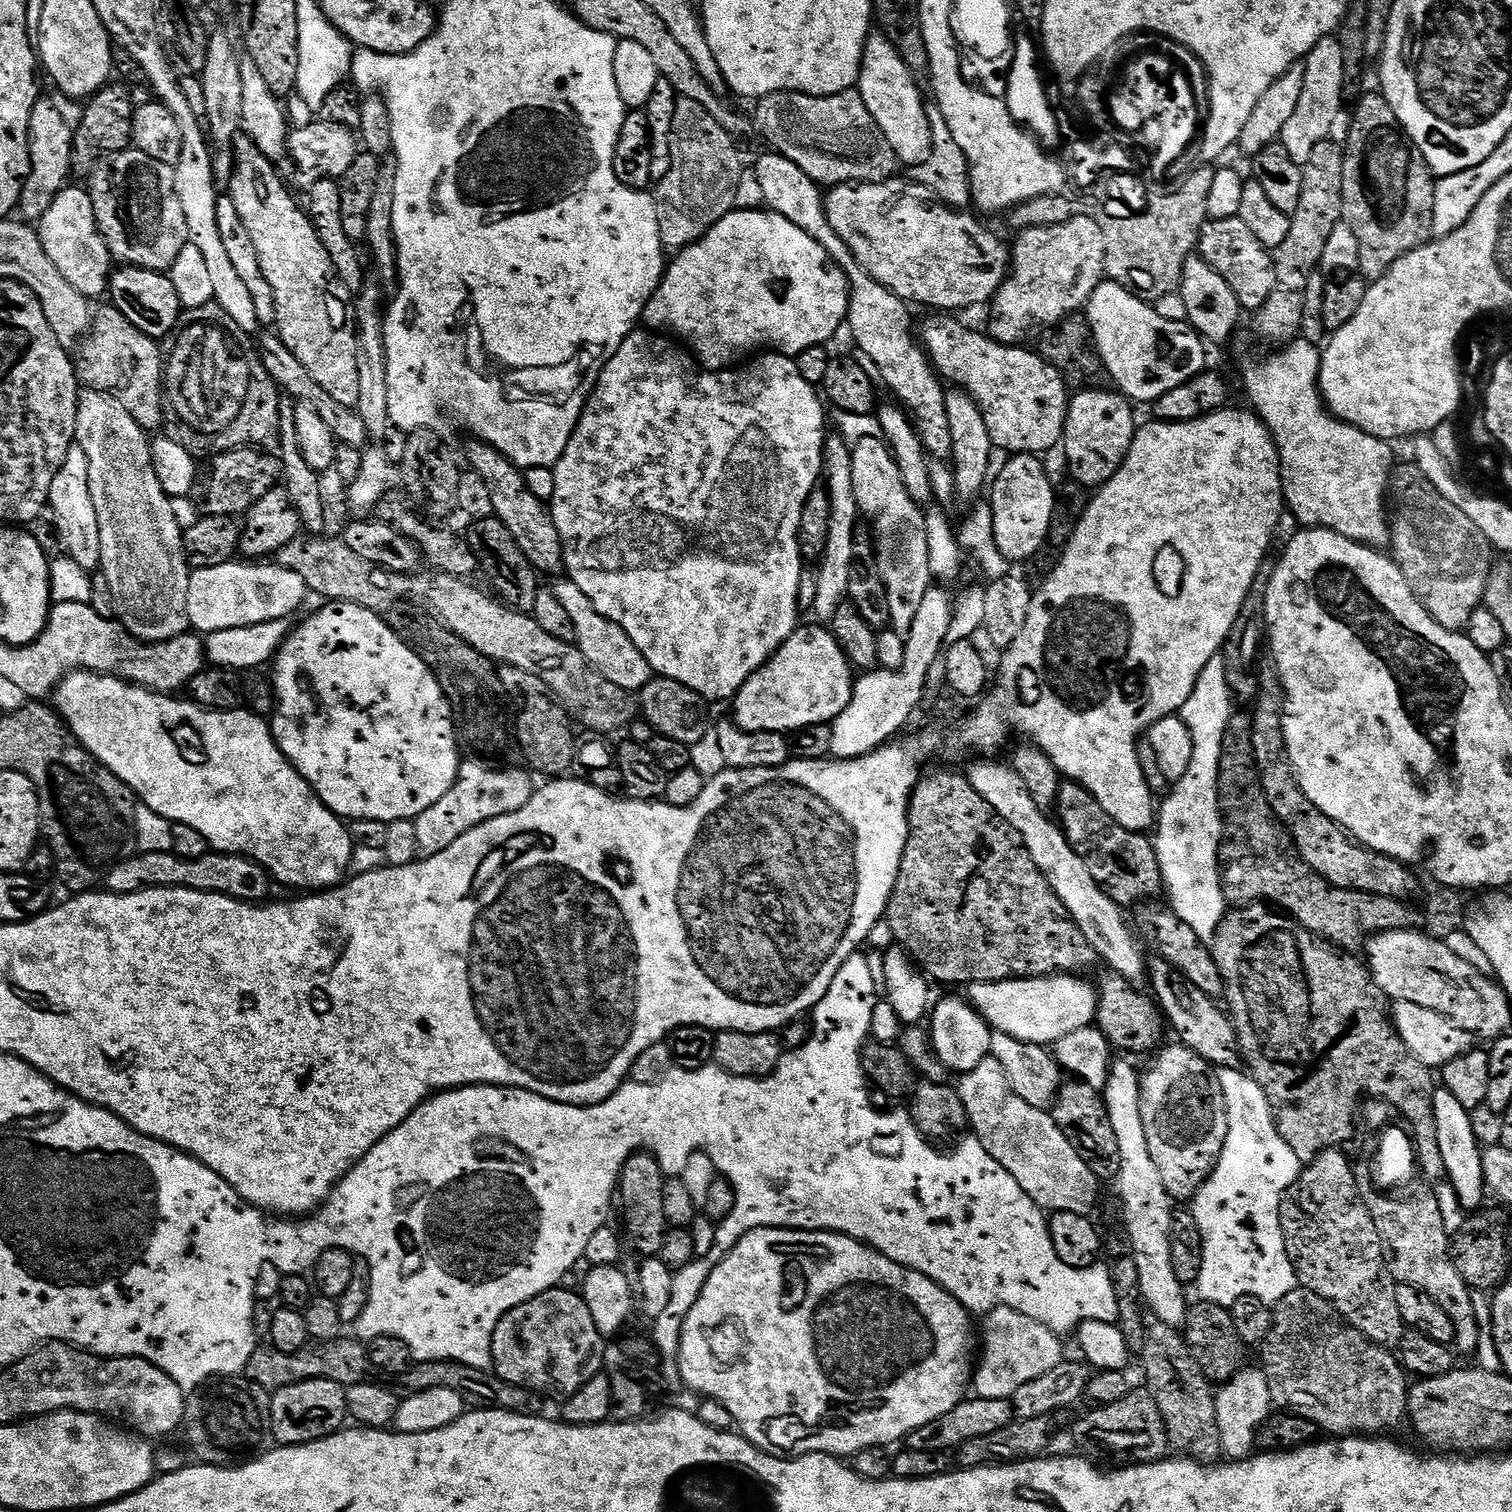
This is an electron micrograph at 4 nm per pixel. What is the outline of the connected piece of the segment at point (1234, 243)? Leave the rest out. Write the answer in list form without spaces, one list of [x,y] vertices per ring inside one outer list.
[[[1240,216],[1209,220],[1204,224],[1200,231],[1198,254],[1206,262],[1210,262],[1210,266],[1214,266],[1214,270],[1218,270],[1218,274],[1222,274],[1226,282],[1230,282],[1230,290],[1234,290],[1245,313],[1259,312],[1266,298],[1270,298],[1270,294],[1278,290],[1273,253],[1264,248],[1258,238],[1254,238],[1254,233],[1246,227],[1246,222],[1242,222]]]

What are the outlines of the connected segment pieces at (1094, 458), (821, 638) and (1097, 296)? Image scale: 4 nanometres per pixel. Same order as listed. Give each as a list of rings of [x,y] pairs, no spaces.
[[[1080,390],[1068,402],[1062,449],[1072,471],[1071,479],[1081,486],[1105,484],[1122,466],[1136,437],[1138,421],[1132,417],[1133,405],[1119,391],[1108,391]]]
[[[797,627],[796,631],[790,634],[790,638],[786,638],[783,646],[750,678],[746,678],[746,682],[730,704],[733,712],[731,715],[739,728],[747,732],[795,734],[806,726],[831,724],[838,718],[838,714],[842,714],[842,710],[846,710],[852,697],[854,683],[852,662],[842,650],[842,646],[838,646],[838,642],[827,627],[816,627],[820,628]]]
[[[1105,279],[1094,290],[1086,305],[1086,319],[1092,327],[1092,339],[1108,368],[1111,383],[1129,401],[1157,400],[1174,390],[1174,386],[1182,386],[1182,382],[1190,382],[1190,378],[1205,371],[1206,344],[1191,324],[1162,318],[1147,299],[1113,280]]]

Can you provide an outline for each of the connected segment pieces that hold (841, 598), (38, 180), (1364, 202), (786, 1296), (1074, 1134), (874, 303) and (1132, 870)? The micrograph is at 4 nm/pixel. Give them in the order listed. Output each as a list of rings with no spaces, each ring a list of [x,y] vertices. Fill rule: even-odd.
[[[829,435],[824,441],[824,470],[828,497],[830,498],[830,538],[826,538],[826,550],[818,560],[818,595],[814,598],[812,612],[817,621],[831,622],[838,606],[848,600],[848,583],[854,579],[856,555],[856,520],[861,519],[860,507],[854,498],[854,466],[849,441]]]
[[[41,98],[36,101],[32,117],[28,141],[32,155],[32,169],[30,178],[22,190],[19,215],[28,222],[38,222],[54,206],[54,198],[69,183],[68,176],[72,172],[72,137],[74,129],[68,125],[66,118],[56,108],[55,99]]]
[[[1379,91],[1367,92],[1355,101],[1348,141],[1342,144],[1342,220],[1358,238],[1359,275],[1371,282],[1385,276],[1398,258],[1433,239],[1436,180],[1424,155],[1404,135],[1388,99]]]
[[[755,1228],[754,1231],[747,1232],[745,1236],[720,1259],[720,1264],[713,1272],[708,1273],[708,1281],[702,1286],[702,1292],[698,1298],[698,1302],[694,1302],[693,1308],[685,1316],[685,1322],[681,1330],[679,1366],[681,1368],[681,1376],[684,1379],[685,1389],[691,1390],[691,1388],[693,1388],[694,1391],[701,1392],[699,1394],[701,1397],[717,1400],[719,1404],[726,1406],[726,1410],[730,1410],[730,1414],[734,1414],[734,1422],[740,1435],[746,1437],[755,1448],[762,1449],[766,1454],[791,1458],[793,1456],[805,1456],[806,1454],[821,1452],[827,1456],[851,1458],[854,1453],[861,1452],[867,1448],[889,1446],[888,1444],[894,1443],[895,1440],[903,1441],[914,1430],[918,1430],[922,1426],[934,1422],[934,1418],[942,1418],[942,1414],[947,1414],[949,1410],[954,1410],[954,1406],[958,1406],[966,1399],[970,1392],[970,1385],[974,1380],[972,1320],[973,1317],[964,1309],[962,1302],[958,1302],[958,1298],[951,1296],[942,1286],[938,1286],[938,1282],[926,1278],[926,1274],[922,1274],[918,1270],[907,1268],[898,1262],[894,1262],[890,1258],[886,1258],[878,1249],[872,1247],[871,1244],[864,1244],[860,1240],[855,1240],[849,1236],[842,1236],[839,1232],[801,1232],[798,1228]]]
[[[1072,1082],[1072,1085],[1061,1091],[1051,1109],[1054,1122],[1066,1134],[1070,1146],[1078,1150],[1082,1162],[1090,1166],[1090,1170],[1101,1181],[1111,1181],[1118,1174],[1118,1138],[1114,1135],[1114,1126],[1110,1126],[1110,1114],[1104,1105],[1103,1095],[1097,1089],[1083,1082]]]
[[[771,150],[765,153],[765,156],[757,158],[754,165],[758,183],[762,186],[764,204],[782,218],[794,222],[794,226],[806,230],[806,234],[810,234],[814,242],[821,244],[826,254],[830,254],[832,261],[846,274],[848,279],[846,328],[852,331],[857,346],[864,351],[863,359],[875,369],[878,376],[880,371],[885,386],[897,396],[895,399],[908,413],[925,453],[937,461],[947,461],[952,455],[952,442],[944,401],[946,388],[936,369],[932,367],[932,361],[928,359],[921,341],[917,337],[916,340],[912,337],[912,316],[908,313],[909,305],[890,290],[886,290],[886,286],[870,278],[870,274],[866,274],[866,270],[854,258],[846,242],[838,238],[834,226],[830,226],[826,218],[825,193],[821,185],[811,180],[801,168],[794,166],[790,158]]]
[[[1075,782],[1061,783],[1054,812],[1074,854],[1086,862],[1094,882],[1098,882],[1100,889],[1121,909],[1131,909],[1141,903],[1142,898],[1156,898],[1159,892],[1165,891],[1153,841],[1145,833],[1118,826],[1083,786]]]

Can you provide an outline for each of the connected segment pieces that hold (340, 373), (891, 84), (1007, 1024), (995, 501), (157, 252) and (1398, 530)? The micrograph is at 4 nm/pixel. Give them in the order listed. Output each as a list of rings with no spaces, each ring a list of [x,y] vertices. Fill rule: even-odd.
[[[237,135],[234,141],[234,159],[232,161],[232,178],[227,181],[226,192],[234,198],[234,206],[246,225],[250,239],[254,241],[254,250],[258,250],[258,266],[262,266],[262,278],[270,282],[270,290],[274,294],[276,307],[275,331],[282,342],[306,366],[306,370],[334,398],[334,402],[342,402],[342,406],[355,408],[358,402],[358,350],[360,341],[356,326],[356,305],[354,294],[346,290],[342,278],[334,270],[334,262],[330,262],[330,254],[326,254],[326,246],[322,246],[322,238],[312,225],[307,211],[288,193],[282,177],[276,173],[277,165],[248,135]]]
[[[879,30],[873,31],[864,47],[858,91],[862,102],[866,102],[866,110],[870,110],[874,122],[878,122],[878,130],[882,130],[882,134],[886,134],[886,142],[890,142],[890,150],[894,150],[897,161],[901,165],[908,164],[907,166],[926,162],[926,158],[930,158],[932,149],[930,112],[924,109],[924,100],[920,97],[920,88],[916,84],[919,84],[917,77],[913,76],[912,71],[906,66],[906,62],[902,62],[898,50],[892,45],[890,38],[886,38],[884,33]]]
[[[1053,974],[1050,976],[1034,976],[1026,980],[1003,980],[989,984],[973,984],[967,989],[966,996],[973,1008],[988,1021],[997,1033],[1012,1036],[1027,1044],[1055,1046],[1059,1040],[1074,1034],[1078,1030],[1089,1027],[1096,1019],[1098,992],[1086,981],[1080,980],[1076,974]]]
[[[1016,454],[1005,460],[1008,461],[1005,462],[1004,469],[997,474],[996,481],[994,476],[990,484],[994,542],[998,542],[998,550],[1002,550],[1009,562],[1031,561],[1041,555],[1048,543],[1048,531],[1058,492],[1057,489],[1052,489],[1052,480],[1039,455]]]
[[[135,150],[115,152],[102,157],[92,167],[86,180],[86,191],[92,199],[98,230],[104,236],[108,252],[117,265],[167,273],[174,266],[182,248],[190,243],[186,214],[182,214],[182,202],[178,202],[176,193],[176,169],[173,165],[154,162],[150,154]]]
[[[1415,462],[1397,463],[1390,477],[1390,504],[1396,509],[1390,512],[1390,552],[1397,566],[1402,570],[1410,590],[1416,600],[1431,614],[1434,622],[1438,622],[1451,632],[1464,632],[1476,608],[1481,607],[1492,573],[1492,565],[1496,560],[1496,552],[1489,539],[1464,511],[1450,498],[1442,498],[1438,490],[1434,490],[1434,482],[1422,474]]]

